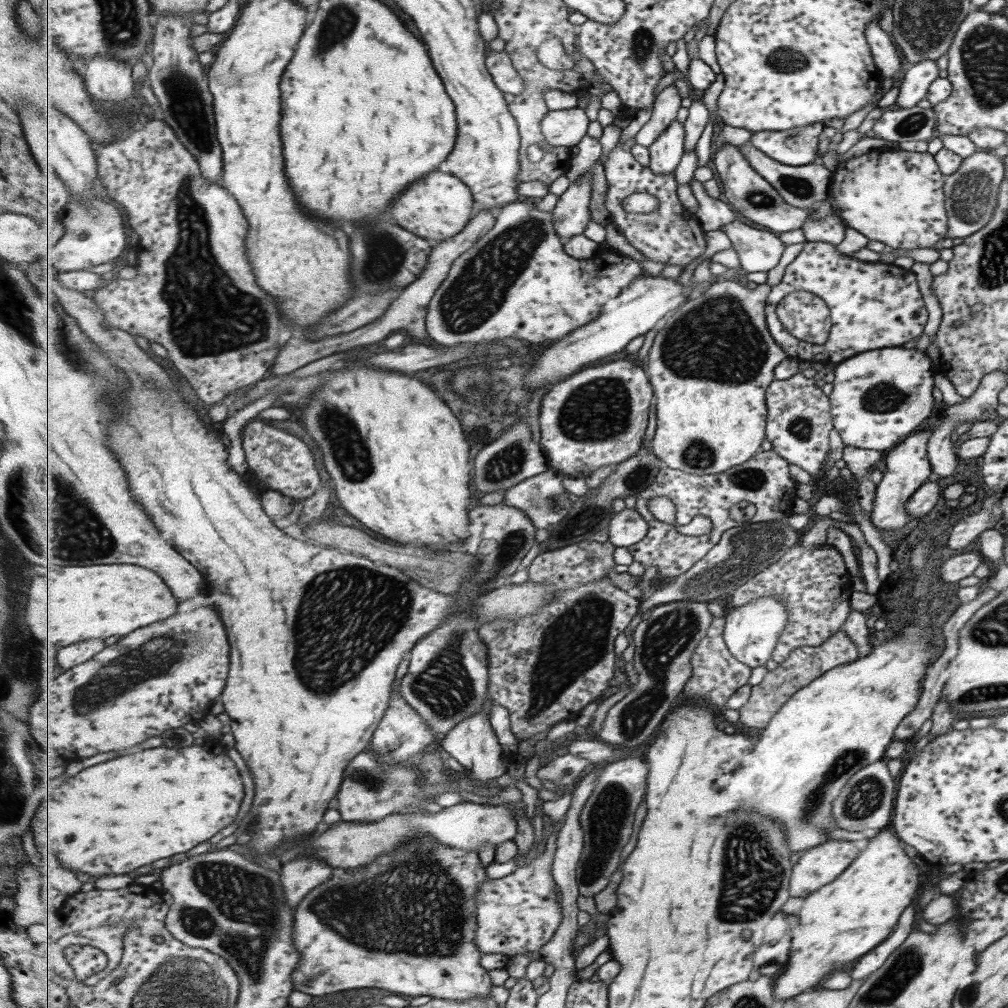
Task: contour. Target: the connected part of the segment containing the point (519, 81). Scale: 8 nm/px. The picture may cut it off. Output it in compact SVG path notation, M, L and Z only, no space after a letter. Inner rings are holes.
M506 50L503 52L490 51L487 65L496 85L507 94L519 96L525 90L525 80L515 70L511 56Z

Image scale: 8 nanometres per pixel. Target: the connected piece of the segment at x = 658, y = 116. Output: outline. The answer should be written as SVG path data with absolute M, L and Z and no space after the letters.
M671 84L665 87L656 96L649 122L635 136L636 142L650 147L675 122L681 108L681 100L683 97L678 86Z

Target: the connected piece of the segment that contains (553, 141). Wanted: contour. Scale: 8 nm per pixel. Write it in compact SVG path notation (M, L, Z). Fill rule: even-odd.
M579 107L551 110L541 120L541 128L549 144L569 148L578 146L587 136L587 128L591 121L587 112Z

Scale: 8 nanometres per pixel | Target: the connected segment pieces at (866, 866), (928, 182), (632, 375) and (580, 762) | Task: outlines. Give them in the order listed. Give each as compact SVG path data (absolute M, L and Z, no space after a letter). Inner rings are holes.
M889 828L869 834L865 849L855 855L848 869L840 877L805 897L803 910L794 919L795 922L797 921L794 927L790 926L791 919L780 912L775 914L771 918L771 922L765 926L765 942L767 944L776 944L786 934L787 928L791 928L790 961L782 975L775 978L774 997L776 1000L786 998L787 1001L804 993L807 991L807 986L813 988L817 982L823 980L823 976L828 976L833 969L846 968L843 964L875 949L893 931L899 914L907 906L913 904L913 896L916 895L917 888L919 888L917 884L919 884L921 871L903 852L901 842L895 836L893 830Z
M895 146L873 149L871 152L862 154L839 162L833 171L832 184L829 185L828 193L833 213L845 222L849 228L861 232L869 240L883 242L888 248L929 248L938 246L947 232L947 215L945 214L942 186L944 175L939 172L933 155L925 152L911 152L901 150Z
M633 357L607 364L595 364L559 381L542 398L539 408L541 432L539 443L547 455L549 467L566 476L584 479L597 469L605 467L613 467L615 472L616 466L624 464L640 452L649 426L651 400L655 397L647 372Z
M571 753L551 758L551 762L544 767L540 766L537 777L545 784L562 784L567 788L576 786L575 780L587 770L590 760L575 756Z

